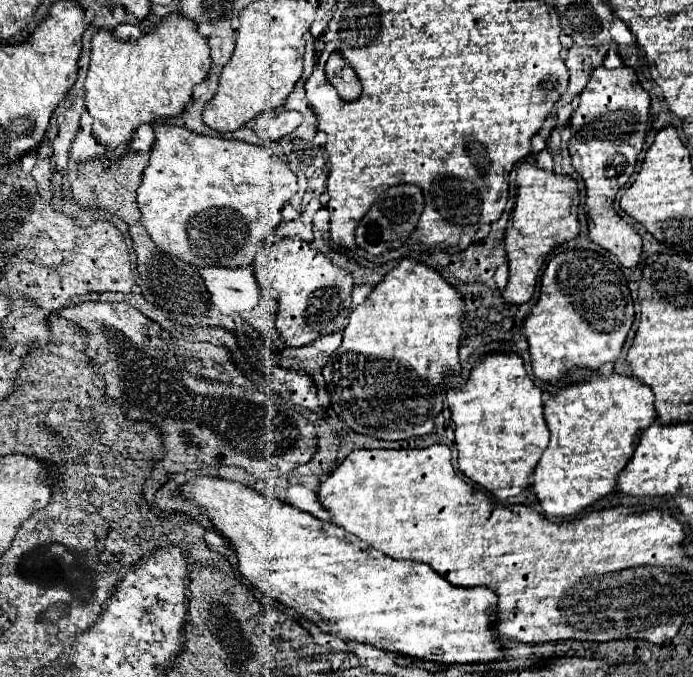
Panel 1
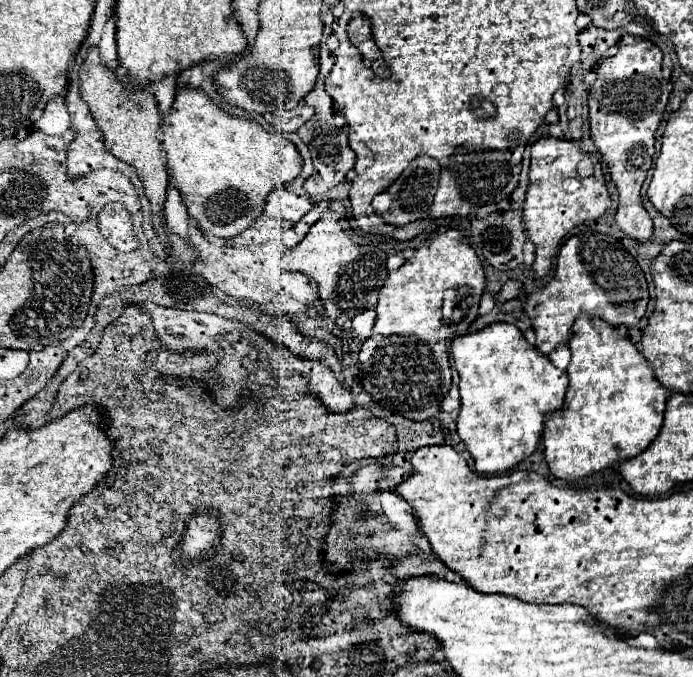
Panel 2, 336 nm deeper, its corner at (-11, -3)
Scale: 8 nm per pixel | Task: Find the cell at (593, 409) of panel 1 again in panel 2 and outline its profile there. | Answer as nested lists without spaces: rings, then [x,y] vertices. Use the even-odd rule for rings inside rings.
[[[579,316],[579,320],[575,320],[573,324],[572,336],[567,346],[571,350],[571,364],[567,366],[569,386],[563,406],[545,416],[543,446],[549,470],[555,474],[555,478],[575,482],[613,466],[619,460],[633,458],[635,454],[643,452],[661,430],[665,400],[669,392],[657,382],[651,364],[633,346],[629,336],[621,334],[619,328],[611,328],[605,320],[599,320],[597,316]]]

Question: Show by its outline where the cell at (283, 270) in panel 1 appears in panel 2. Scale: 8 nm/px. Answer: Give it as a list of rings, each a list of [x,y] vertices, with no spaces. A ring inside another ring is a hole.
[[[325,212],[307,232],[307,236],[283,256],[283,266],[287,270],[299,270],[319,284],[319,298],[323,300],[325,316],[355,316],[367,308],[377,306],[379,290],[387,278],[385,252],[373,252],[369,246],[353,242],[339,224],[341,216],[337,212]]]

